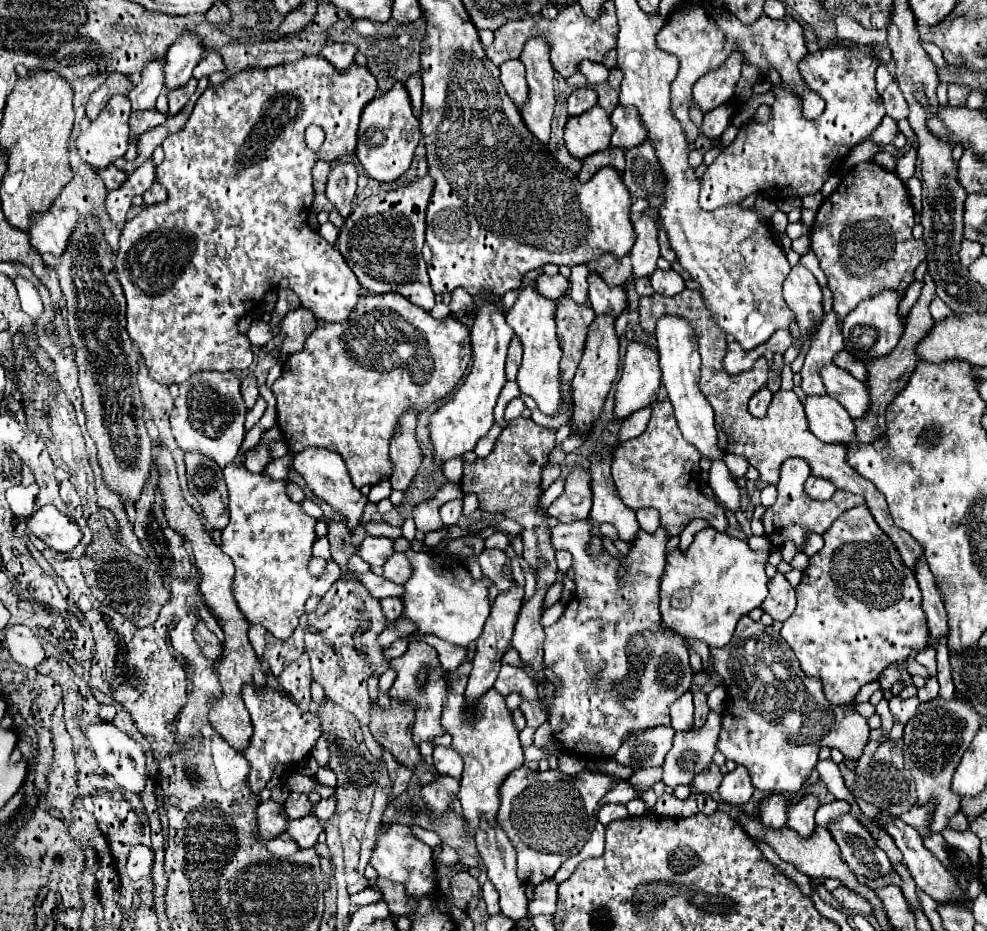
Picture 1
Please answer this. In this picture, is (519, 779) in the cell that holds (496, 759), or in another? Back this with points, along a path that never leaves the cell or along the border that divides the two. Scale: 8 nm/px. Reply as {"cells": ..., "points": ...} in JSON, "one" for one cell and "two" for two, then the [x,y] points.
{"cells":"two","points":[[497,827],[497,815],[501,804],[501,783],[504,783],[504,780],[514,770],[518,770],[518,768],[524,765]]}

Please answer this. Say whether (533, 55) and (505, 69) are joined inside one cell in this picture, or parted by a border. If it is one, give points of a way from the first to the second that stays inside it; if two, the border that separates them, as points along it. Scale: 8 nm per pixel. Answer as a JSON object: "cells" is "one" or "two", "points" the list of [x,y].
{"cells":"two","points":[[520,59],[525,66],[525,77],[529,88],[528,101],[522,107],[520,107]]}

